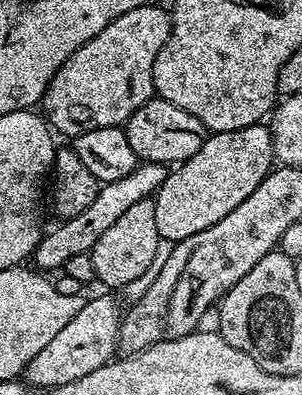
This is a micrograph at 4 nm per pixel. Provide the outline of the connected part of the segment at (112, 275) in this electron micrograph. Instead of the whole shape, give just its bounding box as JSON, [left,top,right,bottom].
[91,200,161,291]

